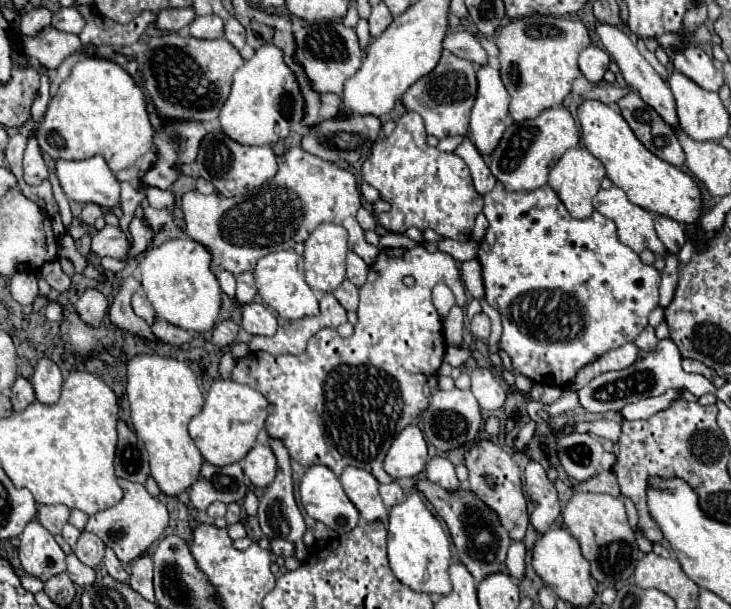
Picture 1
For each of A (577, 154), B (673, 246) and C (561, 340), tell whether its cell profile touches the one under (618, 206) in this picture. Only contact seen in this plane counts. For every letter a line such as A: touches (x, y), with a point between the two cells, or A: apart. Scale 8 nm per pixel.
A: touches (593, 198)
B: touches (657, 234)
C: touches (616, 231)

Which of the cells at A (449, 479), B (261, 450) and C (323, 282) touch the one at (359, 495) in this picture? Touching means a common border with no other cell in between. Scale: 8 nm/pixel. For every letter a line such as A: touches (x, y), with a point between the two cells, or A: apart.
A: apart
B: apart
C: apart

